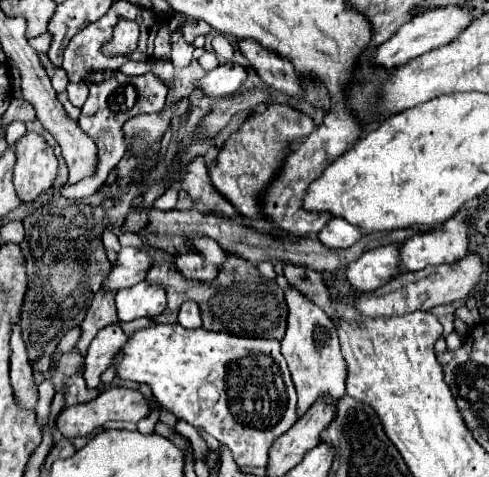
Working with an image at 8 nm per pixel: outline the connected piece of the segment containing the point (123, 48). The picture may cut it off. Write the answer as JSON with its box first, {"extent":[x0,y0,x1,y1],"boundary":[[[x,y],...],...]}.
{"extent":[102,21,138,57],"boundary":[[[120,21],[114,27],[114,35],[108,43],[102,45],[102,53],[106,57],[118,57],[118,55],[130,55],[138,45],[138,27],[132,21]]]}

